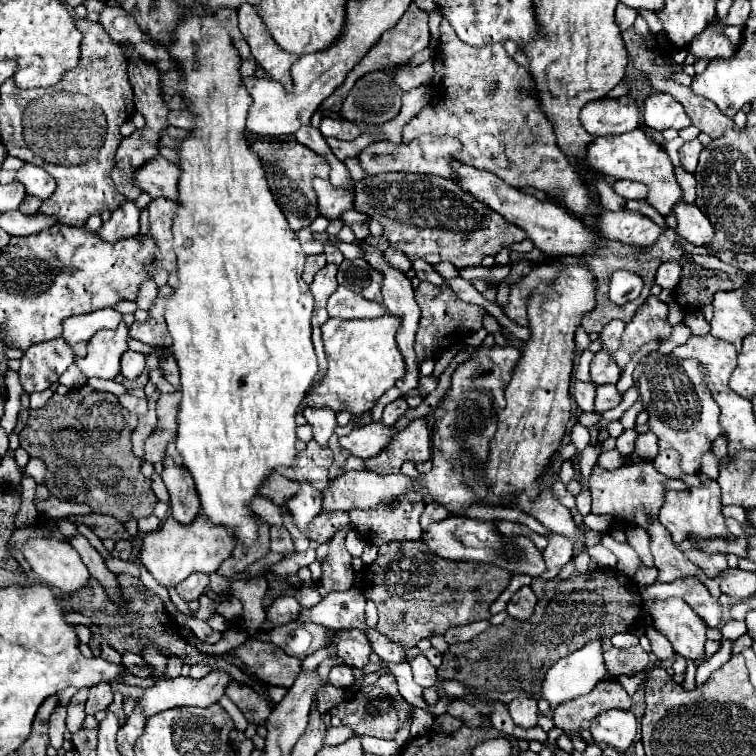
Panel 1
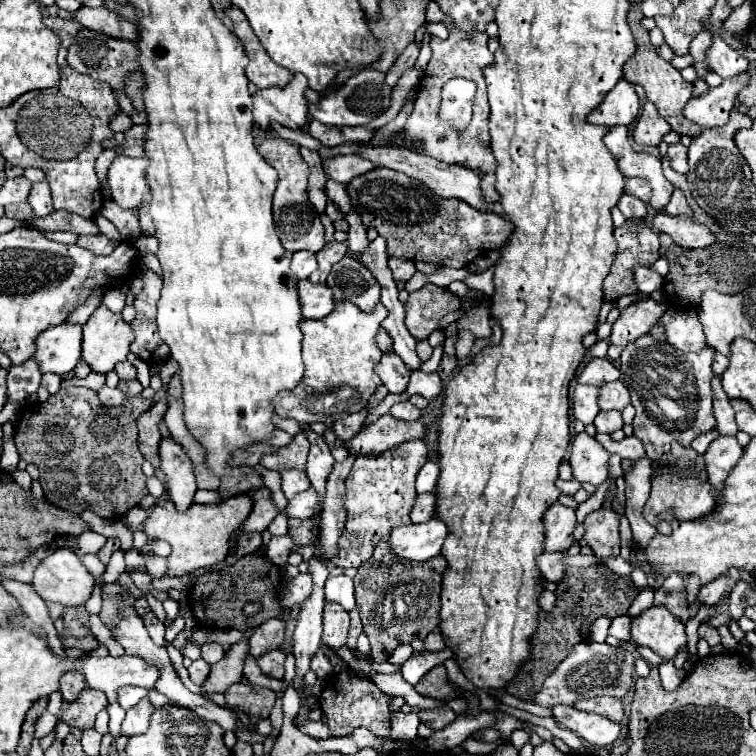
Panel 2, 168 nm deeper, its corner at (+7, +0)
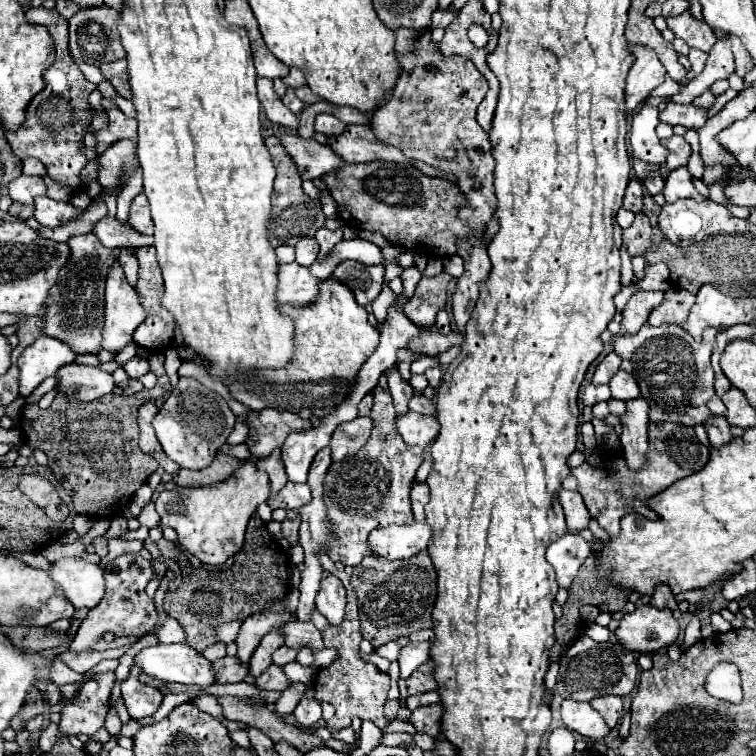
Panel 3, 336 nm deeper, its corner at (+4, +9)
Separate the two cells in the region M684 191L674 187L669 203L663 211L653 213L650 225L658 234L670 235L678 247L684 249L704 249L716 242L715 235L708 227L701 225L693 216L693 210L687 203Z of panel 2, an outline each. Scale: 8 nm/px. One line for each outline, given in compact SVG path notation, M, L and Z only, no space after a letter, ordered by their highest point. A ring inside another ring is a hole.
M674 187L671 199L669 199L669 203L667 203L666 208L663 210L666 215L688 215L688 217L693 216L693 210L688 205L687 199L683 193L684 191L678 189L678 187Z
M664 211L653 213L655 219L650 219L650 225L658 234L670 235L678 247L684 249L704 249L716 242L715 235L708 227L701 225L692 216L666 215Z

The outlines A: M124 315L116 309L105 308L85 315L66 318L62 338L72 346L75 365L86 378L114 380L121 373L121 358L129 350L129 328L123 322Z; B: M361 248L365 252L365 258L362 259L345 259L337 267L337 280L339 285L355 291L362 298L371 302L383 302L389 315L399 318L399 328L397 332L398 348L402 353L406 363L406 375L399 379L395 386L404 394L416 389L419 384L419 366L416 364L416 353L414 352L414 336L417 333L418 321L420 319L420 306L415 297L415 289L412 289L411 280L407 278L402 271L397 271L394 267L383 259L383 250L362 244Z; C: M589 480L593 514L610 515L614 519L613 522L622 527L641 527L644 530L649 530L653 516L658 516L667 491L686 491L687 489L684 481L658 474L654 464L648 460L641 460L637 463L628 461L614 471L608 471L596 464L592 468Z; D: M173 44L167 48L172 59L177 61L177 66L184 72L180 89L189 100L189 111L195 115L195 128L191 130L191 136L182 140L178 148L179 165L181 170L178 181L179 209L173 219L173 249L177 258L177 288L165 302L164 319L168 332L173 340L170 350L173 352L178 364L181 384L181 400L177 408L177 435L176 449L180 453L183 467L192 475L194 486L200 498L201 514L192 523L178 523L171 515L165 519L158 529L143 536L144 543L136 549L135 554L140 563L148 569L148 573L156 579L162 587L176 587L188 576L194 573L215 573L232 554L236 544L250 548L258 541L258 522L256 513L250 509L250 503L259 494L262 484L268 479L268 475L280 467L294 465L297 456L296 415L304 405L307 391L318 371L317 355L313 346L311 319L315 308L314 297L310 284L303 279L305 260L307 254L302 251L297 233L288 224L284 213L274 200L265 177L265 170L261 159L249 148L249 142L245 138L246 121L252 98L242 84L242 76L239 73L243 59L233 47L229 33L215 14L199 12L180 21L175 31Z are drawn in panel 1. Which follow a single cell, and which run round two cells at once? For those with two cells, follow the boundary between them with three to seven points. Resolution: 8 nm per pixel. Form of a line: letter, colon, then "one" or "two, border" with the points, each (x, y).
A: two, border (122, 322), (112, 329), (104, 328), (98, 330), (87, 341), (85, 355), (75, 358)
B: two, border (364, 259), (382, 273), (380, 292), (383, 301)
C: one
D: two, border (201, 514), (213, 524), (228, 527), (232, 531), (236, 543)

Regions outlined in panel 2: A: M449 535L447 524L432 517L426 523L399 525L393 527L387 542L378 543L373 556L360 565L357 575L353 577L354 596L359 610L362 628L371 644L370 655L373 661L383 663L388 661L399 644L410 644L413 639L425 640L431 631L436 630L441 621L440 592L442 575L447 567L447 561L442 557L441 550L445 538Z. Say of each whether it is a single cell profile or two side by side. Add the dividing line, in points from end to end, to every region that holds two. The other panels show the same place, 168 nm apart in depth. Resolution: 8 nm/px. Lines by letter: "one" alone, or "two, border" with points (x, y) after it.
A: two, border (387, 542), (388, 550), (398, 558), (421, 561), (439, 554)

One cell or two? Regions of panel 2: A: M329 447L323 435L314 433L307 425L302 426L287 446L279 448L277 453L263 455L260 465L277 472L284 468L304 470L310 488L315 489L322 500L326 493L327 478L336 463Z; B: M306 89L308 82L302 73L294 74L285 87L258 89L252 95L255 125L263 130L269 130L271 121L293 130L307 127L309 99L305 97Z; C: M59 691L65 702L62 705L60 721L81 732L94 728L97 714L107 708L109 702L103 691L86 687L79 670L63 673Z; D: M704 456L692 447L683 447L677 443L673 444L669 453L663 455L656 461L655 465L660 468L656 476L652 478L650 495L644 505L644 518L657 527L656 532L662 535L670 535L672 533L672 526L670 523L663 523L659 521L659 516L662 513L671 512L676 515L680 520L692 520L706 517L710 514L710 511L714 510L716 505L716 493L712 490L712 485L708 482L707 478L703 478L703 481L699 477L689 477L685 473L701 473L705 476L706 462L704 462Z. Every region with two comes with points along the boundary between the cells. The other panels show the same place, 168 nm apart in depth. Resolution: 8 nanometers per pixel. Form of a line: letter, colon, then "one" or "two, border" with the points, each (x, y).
A: two, border (301, 430), (309, 442), (304, 469)
B: one
C: two, border (85, 685), (72, 701), (65, 702)
D: one

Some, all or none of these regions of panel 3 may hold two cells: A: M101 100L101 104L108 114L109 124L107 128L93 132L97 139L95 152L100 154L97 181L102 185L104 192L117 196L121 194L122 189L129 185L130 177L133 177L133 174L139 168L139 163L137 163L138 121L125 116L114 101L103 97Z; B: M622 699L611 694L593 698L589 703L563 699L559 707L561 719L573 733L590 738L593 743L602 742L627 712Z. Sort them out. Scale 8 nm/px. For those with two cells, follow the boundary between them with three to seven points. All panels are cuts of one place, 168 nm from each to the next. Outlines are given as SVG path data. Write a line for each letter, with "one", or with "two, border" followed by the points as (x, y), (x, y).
A: two, border (137, 141), (126, 138), (118, 139), (101, 155)
B: two, border (588, 703), (602, 716), (611, 728)

